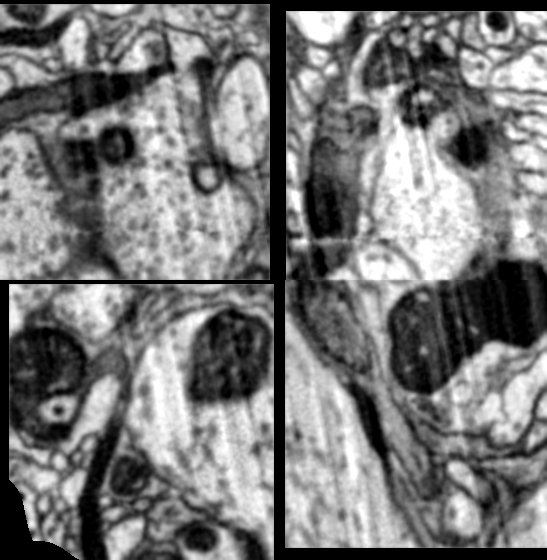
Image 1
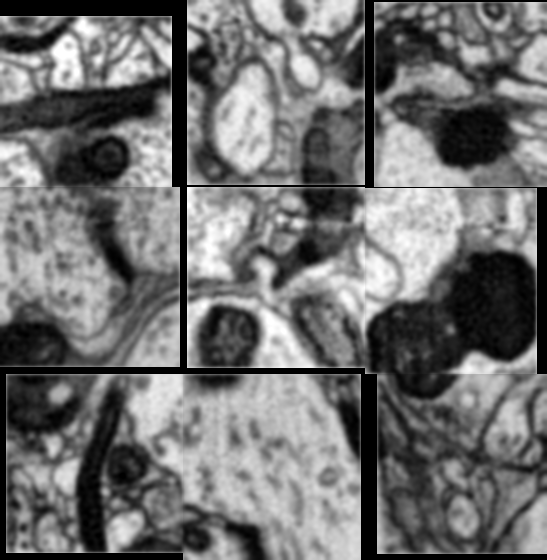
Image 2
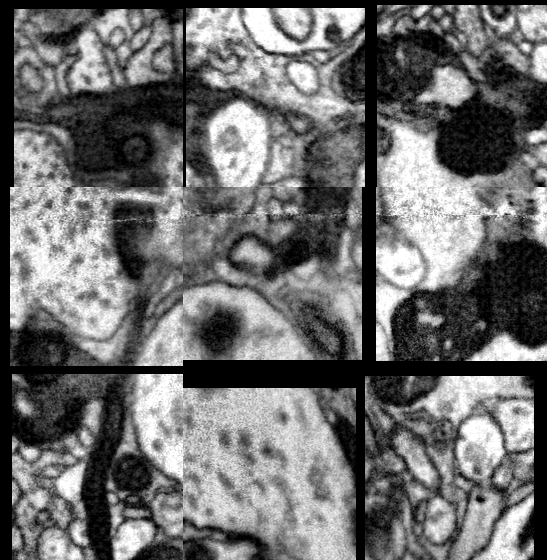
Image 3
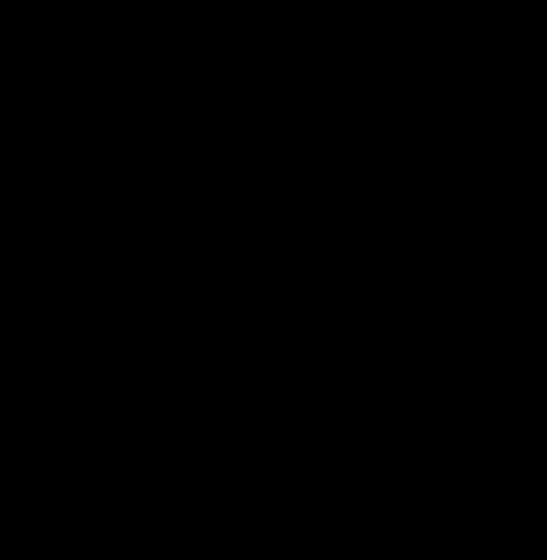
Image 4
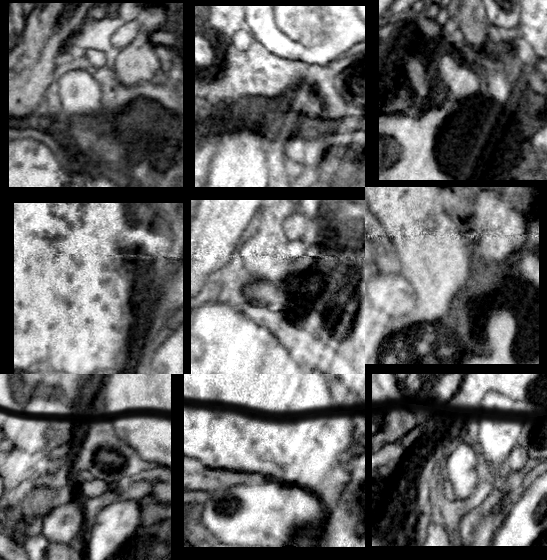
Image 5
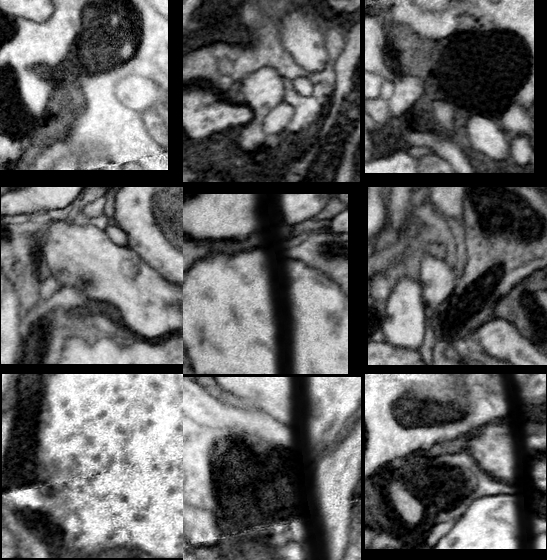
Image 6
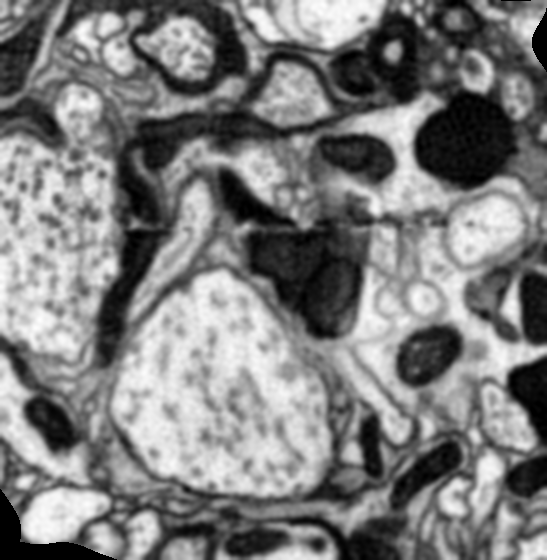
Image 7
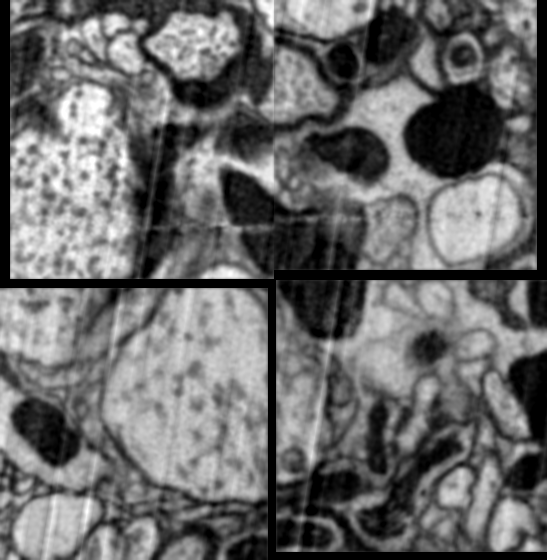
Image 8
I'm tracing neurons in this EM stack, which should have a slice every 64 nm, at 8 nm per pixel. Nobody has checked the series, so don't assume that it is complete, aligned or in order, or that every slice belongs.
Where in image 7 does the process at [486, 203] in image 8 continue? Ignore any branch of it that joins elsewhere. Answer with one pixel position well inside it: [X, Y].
[485, 229]

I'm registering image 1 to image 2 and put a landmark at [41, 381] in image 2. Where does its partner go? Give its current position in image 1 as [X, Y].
[43, 391]

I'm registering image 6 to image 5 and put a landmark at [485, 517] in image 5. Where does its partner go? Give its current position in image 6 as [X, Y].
[403, 239]

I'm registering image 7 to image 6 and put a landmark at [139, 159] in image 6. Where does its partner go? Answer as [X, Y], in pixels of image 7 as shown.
[427, 227]

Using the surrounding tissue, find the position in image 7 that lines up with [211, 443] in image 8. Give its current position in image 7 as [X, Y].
[217, 435]

